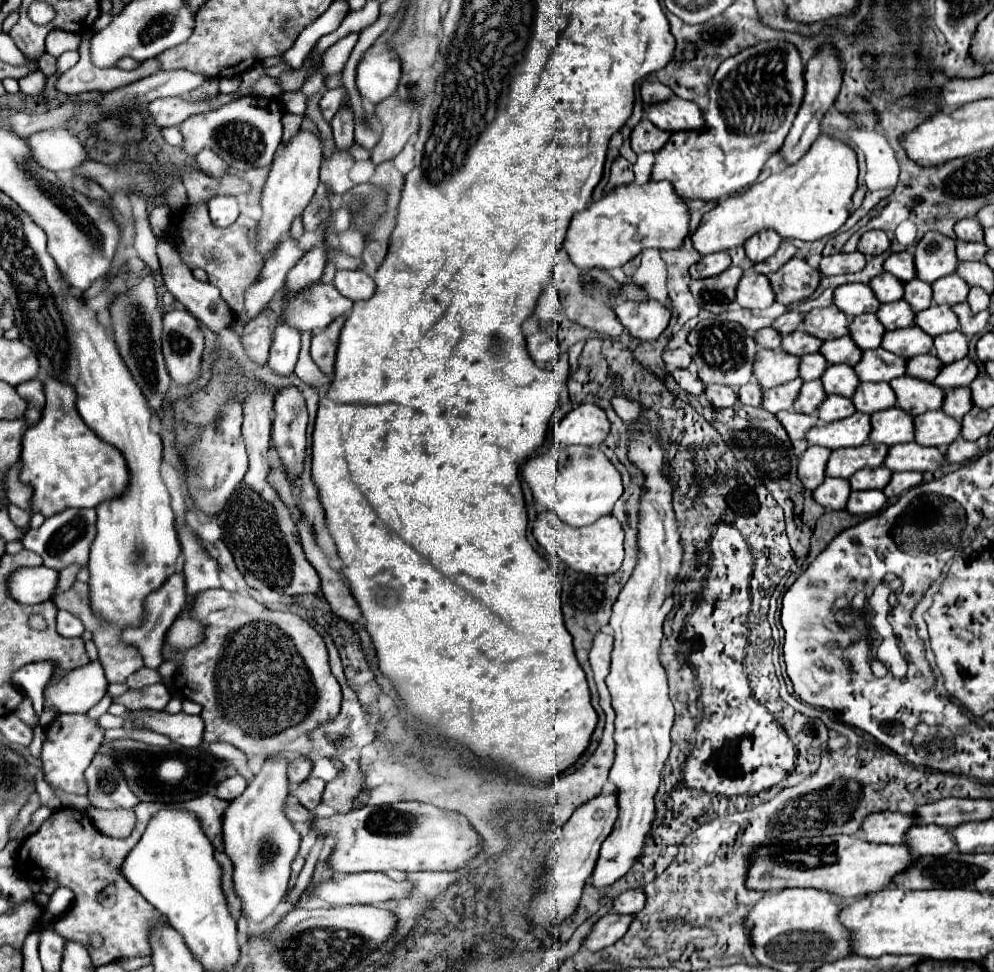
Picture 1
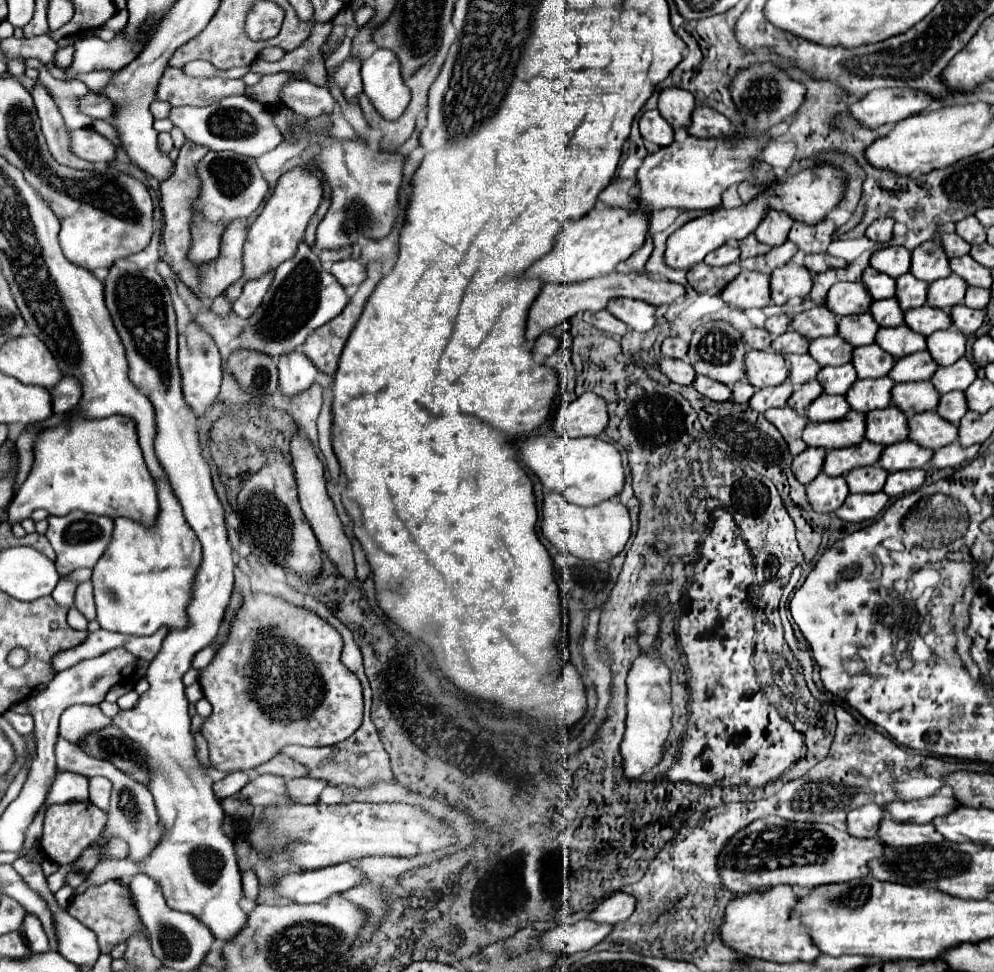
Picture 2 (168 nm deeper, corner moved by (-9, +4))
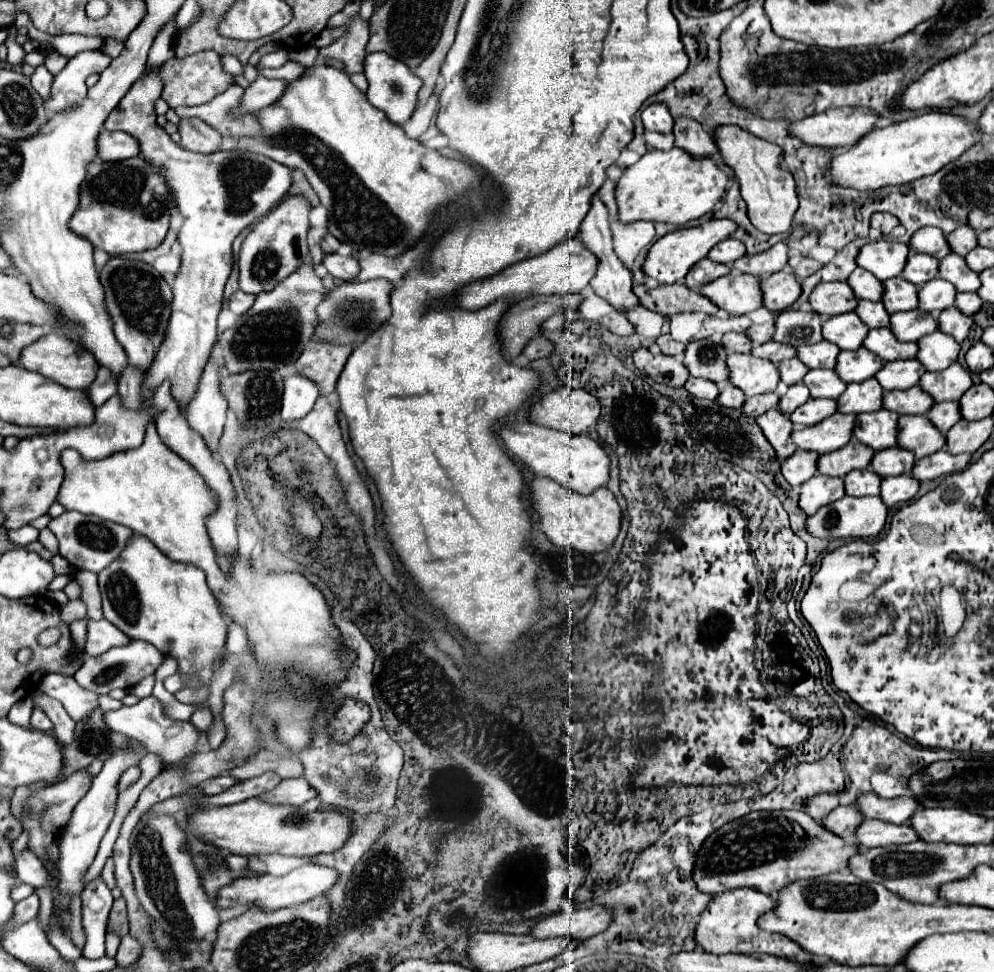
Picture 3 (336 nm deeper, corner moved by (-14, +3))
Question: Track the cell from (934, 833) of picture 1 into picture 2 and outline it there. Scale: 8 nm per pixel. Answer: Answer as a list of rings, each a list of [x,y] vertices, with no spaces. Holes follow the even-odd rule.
[[[884,818],[880,822],[878,840],[882,840],[884,846],[916,846],[916,844],[932,844],[938,840],[944,840],[932,824],[906,824],[906,822],[896,822],[892,818]]]

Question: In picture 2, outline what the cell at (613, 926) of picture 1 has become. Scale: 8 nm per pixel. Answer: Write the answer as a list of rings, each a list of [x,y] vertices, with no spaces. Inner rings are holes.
[[[580,920],[574,924],[560,924],[552,930],[546,930],[538,936],[538,944],[542,950],[554,954],[576,954],[586,952],[594,944],[602,942],[610,934],[610,924],[594,924],[590,920]]]

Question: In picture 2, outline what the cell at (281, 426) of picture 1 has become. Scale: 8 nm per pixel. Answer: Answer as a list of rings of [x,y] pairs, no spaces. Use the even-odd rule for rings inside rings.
[[[296,434],[290,442],[290,452],[292,452],[292,468],[294,468],[294,476],[298,482],[298,496],[300,496],[300,504],[302,510],[322,546],[322,550],[328,554],[328,558],[338,566],[340,574],[346,578],[354,578],[354,558],[352,558],[352,544],[344,534],[342,522],[336,514],[336,508],[326,492],[326,480],[324,480],[324,468],[322,462],[316,458],[314,446],[310,444],[310,440],[304,434]]]

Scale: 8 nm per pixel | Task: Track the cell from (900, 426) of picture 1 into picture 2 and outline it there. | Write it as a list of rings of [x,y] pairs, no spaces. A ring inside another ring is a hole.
[[[896,406],[874,410],[866,414],[866,438],[870,442],[890,446],[908,438],[908,422]]]

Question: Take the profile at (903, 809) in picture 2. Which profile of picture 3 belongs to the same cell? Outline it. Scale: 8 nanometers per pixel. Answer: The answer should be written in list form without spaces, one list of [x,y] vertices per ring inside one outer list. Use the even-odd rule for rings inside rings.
[[[863,793],[863,797],[859,797],[857,803],[859,803],[859,809],[861,809],[863,817],[881,819],[881,821],[897,823],[897,825],[907,823],[913,817],[915,809],[919,807],[919,801],[915,797],[881,799],[873,793]]]

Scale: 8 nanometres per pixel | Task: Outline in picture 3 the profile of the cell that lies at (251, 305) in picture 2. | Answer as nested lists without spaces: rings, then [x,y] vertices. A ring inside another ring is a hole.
[[[235,291],[229,299],[229,309],[235,313],[235,315],[243,315],[251,309],[251,305],[255,303],[255,295],[249,295],[249,293],[243,293],[243,291]]]

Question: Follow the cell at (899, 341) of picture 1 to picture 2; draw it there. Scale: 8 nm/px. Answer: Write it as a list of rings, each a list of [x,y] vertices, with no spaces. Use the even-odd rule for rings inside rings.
[[[908,326],[896,328],[880,328],[876,336],[876,344],[890,352],[894,358],[902,358],[920,350],[926,350],[926,338],[922,334],[912,332]]]

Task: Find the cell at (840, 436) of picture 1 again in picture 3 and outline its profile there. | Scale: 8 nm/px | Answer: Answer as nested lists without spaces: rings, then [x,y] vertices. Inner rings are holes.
[[[835,413],[817,425],[795,429],[791,439],[799,449],[829,453],[847,445],[855,429],[855,413]]]

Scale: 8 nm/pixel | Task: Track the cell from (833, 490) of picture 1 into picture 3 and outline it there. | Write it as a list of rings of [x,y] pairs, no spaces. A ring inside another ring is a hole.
[[[817,473],[807,483],[801,485],[799,507],[803,507],[803,511],[807,515],[813,515],[813,513],[817,513],[819,507],[831,505],[833,501],[839,501],[843,497],[845,497],[845,483],[843,483],[843,479]]]

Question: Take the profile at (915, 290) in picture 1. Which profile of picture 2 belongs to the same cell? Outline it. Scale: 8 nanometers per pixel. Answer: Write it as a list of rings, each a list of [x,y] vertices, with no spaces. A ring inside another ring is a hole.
[[[902,274],[896,278],[896,294],[894,298],[898,304],[902,304],[902,310],[910,308],[920,308],[926,304],[926,294],[928,294],[928,284],[922,280],[916,280],[910,274]]]

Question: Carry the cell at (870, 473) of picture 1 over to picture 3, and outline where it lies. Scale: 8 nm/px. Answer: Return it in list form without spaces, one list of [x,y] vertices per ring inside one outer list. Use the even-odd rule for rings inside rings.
[[[867,467],[867,469],[847,473],[845,475],[845,485],[847,485],[847,495],[853,495],[853,497],[879,495],[881,477],[873,469]]]

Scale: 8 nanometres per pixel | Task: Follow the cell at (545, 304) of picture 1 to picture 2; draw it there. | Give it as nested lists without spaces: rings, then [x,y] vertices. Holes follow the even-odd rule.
[[[606,274],[600,276],[598,280],[584,280],[578,284],[544,284],[540,288],[540,294],[532,302],[528,310],[528,320],[526,320],[526,340],[532,344],[544,330],[550,330],[558,326],[560,322],[572,318],[578,312],[598,312],[606,308],[610,298],[616,296],[628,296],[636,300],[644,300],[652,306],[662,306],[662,304],[672,304],[678,298],[686,296],[686,288],[676,282],[662,282],[662,280],[652,280],[642,274]]]

